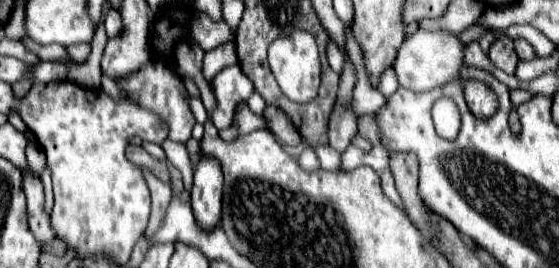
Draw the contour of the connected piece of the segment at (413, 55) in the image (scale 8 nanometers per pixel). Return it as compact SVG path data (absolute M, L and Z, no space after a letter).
M415 31L403 41L393 63L399 85L411 91L431 91L435 87L453 83L455 79L459 79L459 71L463 69L463 51L465 45L451 31Z

